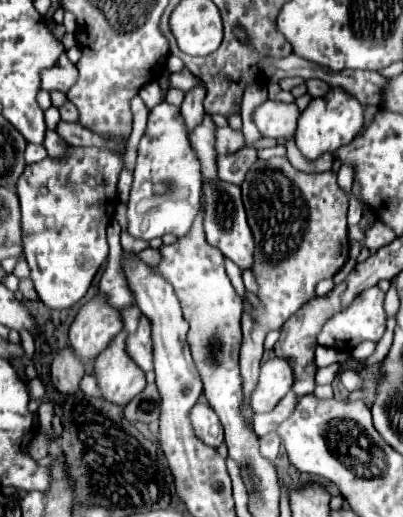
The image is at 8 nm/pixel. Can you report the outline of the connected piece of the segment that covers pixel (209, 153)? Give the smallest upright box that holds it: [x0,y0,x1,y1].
[190,114,216,180]

